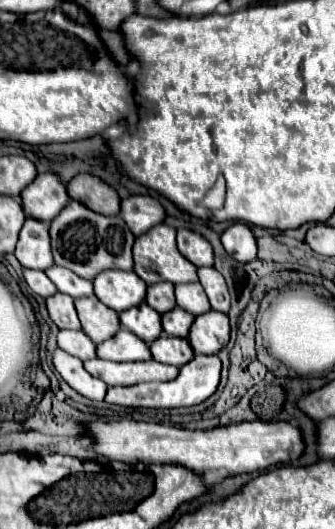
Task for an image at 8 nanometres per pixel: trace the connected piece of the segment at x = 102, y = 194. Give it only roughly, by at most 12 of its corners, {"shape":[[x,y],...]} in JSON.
{"shape":[[78,174],[66,190],[98,214],[116,216],[120,198],[96,176]]}

